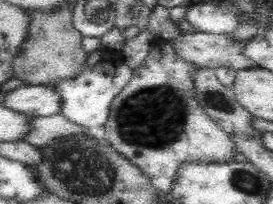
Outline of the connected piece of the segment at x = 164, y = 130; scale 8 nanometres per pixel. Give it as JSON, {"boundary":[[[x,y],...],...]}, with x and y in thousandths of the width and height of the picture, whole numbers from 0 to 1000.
{"boundary":[[[564,181],[542,275],[502,338],[487,343],[462,431],[447,431],[447,451],[418,480],[403,515],[396,588],[377,618],[392,701],[505,824],[520,858],[597,912],[626,907],[656,877],[659,824],[674,804],[857,804],[864,784],[857,765],[875,745],[846,662],[821,647],[733,515],[714,412],[714,353],[725,343],[740,333],[659,279],[659,255],[634,206],[593,181]]]}

